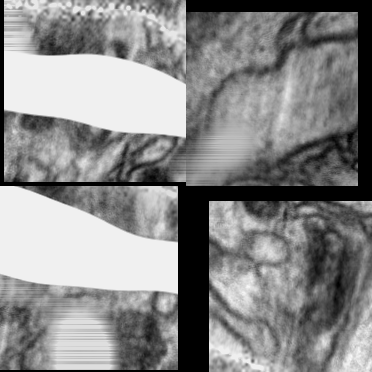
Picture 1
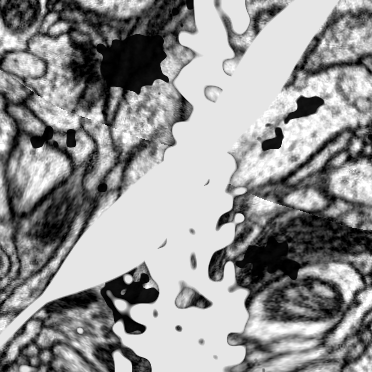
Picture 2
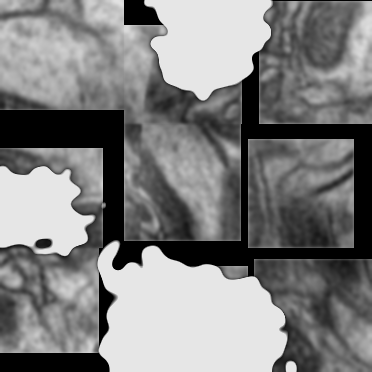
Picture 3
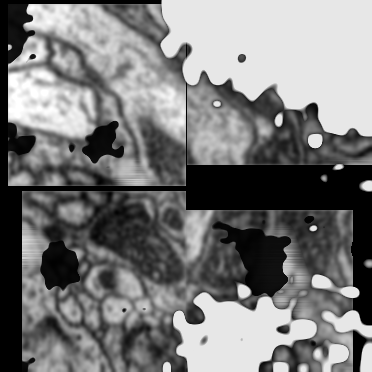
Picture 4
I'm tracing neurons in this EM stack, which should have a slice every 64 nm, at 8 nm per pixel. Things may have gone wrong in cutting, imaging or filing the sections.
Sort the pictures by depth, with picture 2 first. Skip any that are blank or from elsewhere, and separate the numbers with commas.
2, 1, 3, 4

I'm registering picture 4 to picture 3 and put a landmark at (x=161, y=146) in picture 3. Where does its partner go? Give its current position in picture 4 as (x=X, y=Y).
(x=191, y=120)

